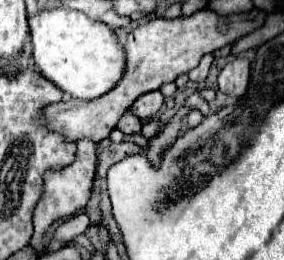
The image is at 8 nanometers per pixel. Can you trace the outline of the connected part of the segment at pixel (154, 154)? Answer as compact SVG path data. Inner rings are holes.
M180 107L180 109L176 111L176 115L170 119L170 123L168 123L168 125L166 125L166 127L156 135L156 137L150 139L150 145L148 145L146 155L148 155L148 159L152 161L154 167L158 167L158 165L162 163L164 153L172 147L172 143L176 141L178 133L180 133L182 119L188 117L188 113L190 113L192 109L194 109L194 107Z

